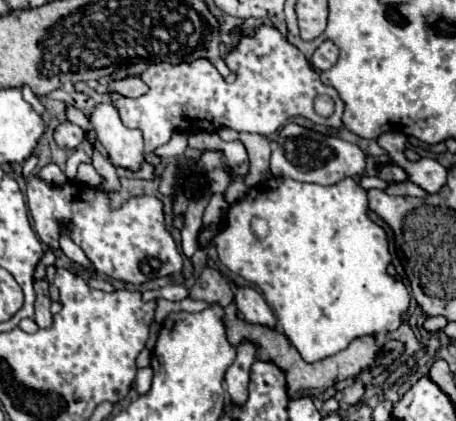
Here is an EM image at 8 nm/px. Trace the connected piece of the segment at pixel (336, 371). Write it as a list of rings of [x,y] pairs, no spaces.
[[[226,319],[226,327],[228,327],[228,341],[234,347],[238,347],[242,341],[250,341],[250,343],[254,343],[258,347],[258,355],[256,357],[260,361],[272,361],[272,363],[278,365],[278,369],[284,371],[286,385],[288,385],[288,397],[290,399],[322,395],[334,383],[344,381],[348,377],[356,377],[362,371],[370,369],[376,363],[376,357],[380,353],[380,349],[376,347],[374,337],[360,337],[360,339],[352,341],[344,351],[336,353],[334,357],[328,357],[328,359],[318,361],[318,363],[306,363],[296,353],[296,349],[292,349],[290,341],[284,337],[284,333],[280,333],[276,329],[268,329],[268,327],[262,327],[262,325],[248,325],[244,319],[236,319],[236,321],[228,321]]]

